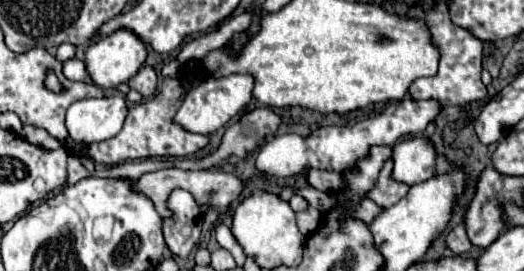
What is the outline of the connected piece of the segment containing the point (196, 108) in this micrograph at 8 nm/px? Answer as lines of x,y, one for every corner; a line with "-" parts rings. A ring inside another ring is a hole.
230,75
230,77
222,77
222,79
208,77
186,95
180,109
174,115
174,123
190,133
210,135
210,133
218,131
220,127
224,127
234,115
238,115
250,103
252,87
254,87
252,75

